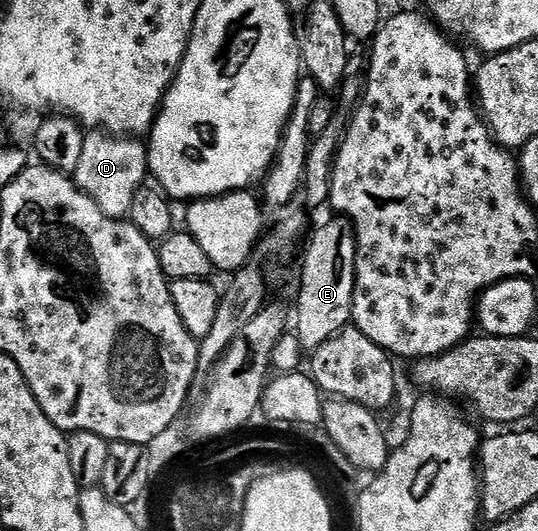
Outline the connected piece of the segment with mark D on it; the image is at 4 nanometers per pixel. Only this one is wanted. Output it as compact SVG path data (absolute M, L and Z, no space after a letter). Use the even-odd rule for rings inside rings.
M88 131L84 134L82 155L78 162L78 171L74 175L79 187L106 215L127 218L134 195L145 188L144 177L149 176L148 146L143 140L134 137L118 137L103 131Z

